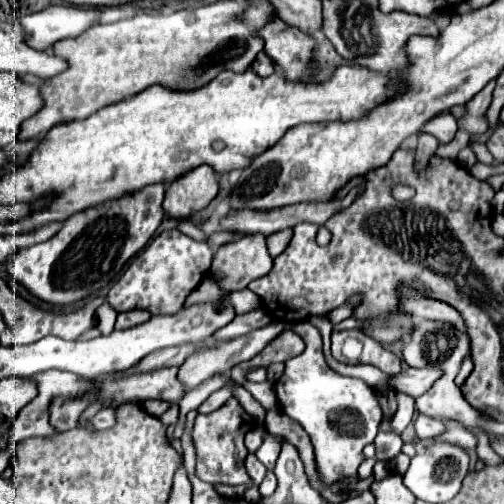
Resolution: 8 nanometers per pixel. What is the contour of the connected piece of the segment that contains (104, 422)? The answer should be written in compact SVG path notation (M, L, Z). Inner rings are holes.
M104 408L104 410L100 410L96 416L92 416L88 422L90 422L90 426L96 428L96 430L110 428L110 426L114 426L114 422L116 422L114 412L116 412L114 408Z

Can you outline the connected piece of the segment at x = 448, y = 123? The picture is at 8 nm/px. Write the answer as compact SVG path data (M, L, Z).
M450 112L438 114L436 118L432 118L428 124L422 126L420 134L430 134L436 136L440 144L448 144L452 142L454 134L456 134L456 116Z

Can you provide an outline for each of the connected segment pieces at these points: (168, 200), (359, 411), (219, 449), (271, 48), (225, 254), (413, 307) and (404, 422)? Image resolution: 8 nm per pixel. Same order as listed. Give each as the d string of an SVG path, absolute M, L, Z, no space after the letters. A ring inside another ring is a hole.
M198 166L194 172L188 172L186 176L178 178L166 188L162 208L166 216L184 220L204 210L214 200L216 194L218 180L214 170L210 170L208 166Z
M310 322L294 324L292 330L306 340L306 350L286 362L282 378L274 384L280 408L308 432L314 446L318 476L324 486L350 478L364 462L364 446L372 444L382 422L382 408L374 390L360 378L342 376L328 368L322 354L322 336Z
M230 398L222 408L218 408L216 412L210 414L198 414L196 422L194 422L194 448L196 448L196 476L204 482L210 484L230 484L230 486L238 486L238 484L248 484L250 476L246 472L244 460L246 460L246 446L244 446L244 436L246 432L252 430L254 418L240 406L240 402L236 398Z
M272 20L264 30L260 30L264 38L264 52L278 64L288 80L302 80L306 76L306 68L310 62L310 50L314 50L316 40L294 26L276 32L276 20Z
M252 234L220 246L208 274L218 280L224 292L236 292L268 274L270 268L272 258L266 248L266 236Z
M406 288L406 292L400 292L400 294L402 294L402 304L398 306L398 310L410 312L414 318L420 318L420 320L438 320L438 322L454 324L454 328L460 328L460 332L466 332L462 316L454 308L450 308L450 304L438 302L438 300L426 300L416 292L412 292L410 288Z
M396 392L396 402L398 402L398 410L396 410L394 418L392 418L392 424L394 424L396 434L402 434L402 430L404 430L404 428L410 424L410 420L412 420L412 414L414 414L414 398Z

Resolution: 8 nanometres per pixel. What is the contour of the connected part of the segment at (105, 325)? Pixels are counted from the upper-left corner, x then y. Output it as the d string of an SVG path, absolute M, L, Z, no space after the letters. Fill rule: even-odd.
M104 302L104 304L98 308L98 312L96 312L96 328L100 330L102 336L106 336L106 334L110 334L110 332L114 330L116 316L118 316L116 310L114 310L108 302Z

